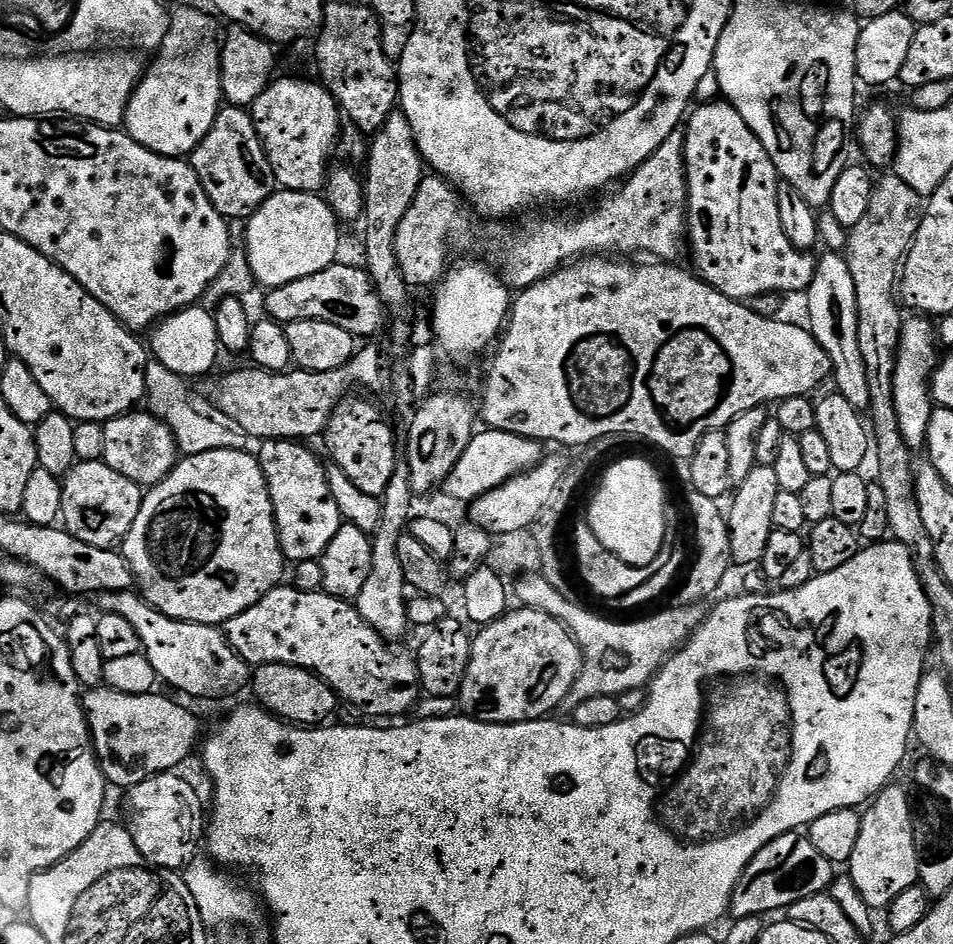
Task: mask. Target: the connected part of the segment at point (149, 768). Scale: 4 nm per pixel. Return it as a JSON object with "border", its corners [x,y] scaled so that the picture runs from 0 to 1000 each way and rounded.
{"border":[[[112,727],[98,728],[87,734],[86,745],[88,756],[92,760],[92,773],[97,778],[97,790],[114,832],[122,834],[123,831],[127,837],[136,836],[165,819],[179,819],[188,815],[188,809],[200,799],[201,791],[210,780],[210,767],[206,764],[205,756],[196,754],[191,747],[184,746],[172,737],[164,736],[137,737],[120,733]]]}

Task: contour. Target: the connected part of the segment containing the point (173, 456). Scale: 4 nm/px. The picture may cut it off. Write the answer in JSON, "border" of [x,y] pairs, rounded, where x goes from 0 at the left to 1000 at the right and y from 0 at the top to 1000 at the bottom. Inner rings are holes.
{"border":[[[140,434],[112,446],[109,453],[107,486],[124,502],[148,515],[168,513],[187,490],[185,465],[166,442],[154,434]]]}

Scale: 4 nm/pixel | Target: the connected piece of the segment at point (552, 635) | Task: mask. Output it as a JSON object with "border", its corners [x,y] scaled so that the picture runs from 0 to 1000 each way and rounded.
{"border":[[[549,642],[542,643],[542,648],[533,646],[529,651],[523,654],[522,657],[514,658],[514,660],[507,662],[502,669],[498,671],[495,679],[495,692],[493,693],[493,701],[489,706],[489,714],[487,720],[483,724],[483,731],[481,734],[481,750],[486,757],[493,758],[497,763],[505,763],[511,767],[547,767],[553,763],[569,763],[580,757],[579,754],[589,745],[590,747],[595,743],[598,731],[602,727],[602,722],[609,716],[609,704],[611,696],[609,694],[609,683],[605,682],[604,677],[600,675],[600,671],[588,657],[581,656],[577,650],[566,648],[559,644],[551,644]]]}

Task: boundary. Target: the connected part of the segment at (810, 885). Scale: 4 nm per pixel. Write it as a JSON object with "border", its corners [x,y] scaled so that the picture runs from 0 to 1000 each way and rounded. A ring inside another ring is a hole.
{"border":[[[838,880],[826,881],[808,892],[783,917],[779,930],[768,946],[767,969],[778,975],[784,970],[801,971],[802,966],[827,963],[842,951],[868,946],[873,936],[875,917]]]}

